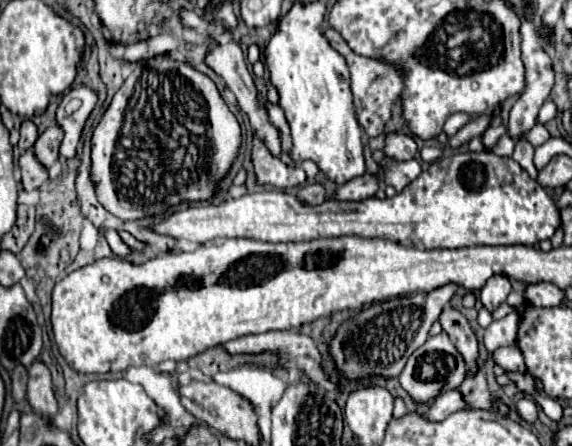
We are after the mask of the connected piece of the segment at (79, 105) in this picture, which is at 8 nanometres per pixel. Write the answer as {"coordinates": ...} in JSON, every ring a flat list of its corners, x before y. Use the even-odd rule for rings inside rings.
{"coordinates":[[86,86,72,88,62,98,56,110,56,124,64,132,64,140,60,144,60,154,64,158,72,158,76,154,76,146,78,146,84,122,88,120,94,106,96,106,96,92,92,92]]}

